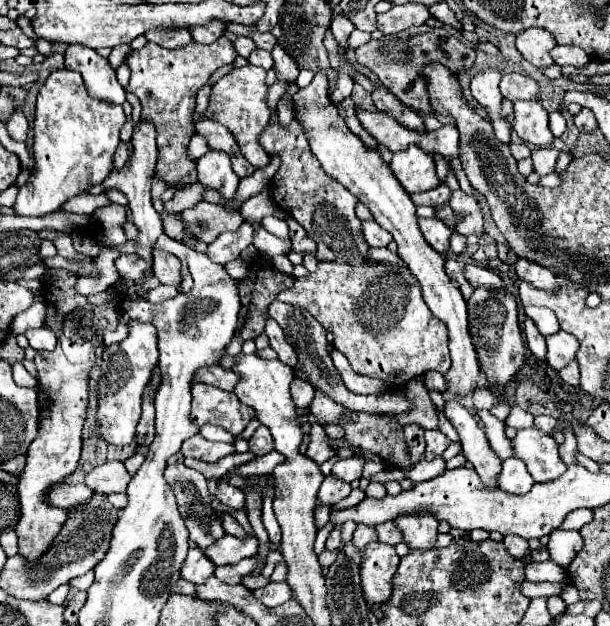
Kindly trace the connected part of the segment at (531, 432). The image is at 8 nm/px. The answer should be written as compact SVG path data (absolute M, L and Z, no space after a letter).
M533 426L517 432L513 438L513 450L515 456L525 462L535 482L555 480L567 470L565 462L557 454L557 442Z

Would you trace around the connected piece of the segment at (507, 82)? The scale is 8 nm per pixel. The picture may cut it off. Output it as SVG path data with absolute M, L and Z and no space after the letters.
M509 72L501 78L501 94L507 100L541 100L541 86L527 74Z

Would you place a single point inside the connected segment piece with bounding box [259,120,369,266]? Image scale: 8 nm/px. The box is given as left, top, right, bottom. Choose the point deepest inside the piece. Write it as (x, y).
(326, 210)

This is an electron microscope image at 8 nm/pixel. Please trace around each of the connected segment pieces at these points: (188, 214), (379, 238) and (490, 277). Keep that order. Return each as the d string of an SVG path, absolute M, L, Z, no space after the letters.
M197 202L193 208L183 210L183 224L187 224L187 232L197 240L211 244L219 234L227 230L237 230L243 224L243 216L239 212L227 212L221 204Z
M375 220L363 222L363 234L371 246L387 246L393 240L393 236L387 230L383 230Z
M467 264L465 266L465 278L471 282L471 284L477 284L477 286L483 286L483 288L489 288L489 290L497 290L497 288L503 288L503 280L487 270L487 268L481 268L477 264Z

